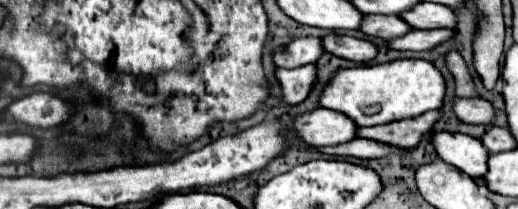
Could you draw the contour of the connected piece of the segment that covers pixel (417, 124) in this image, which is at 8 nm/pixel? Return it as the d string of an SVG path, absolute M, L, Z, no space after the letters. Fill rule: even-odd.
M441 109L427 111L427 113L413 117L413 119L395 121L395 123L377 125L377 127L363 127L363 129L359 129L357 135L409 149L409 147L415 147L423 139L423 135L433 129L433 125L441 119L441 115L443 115Z

